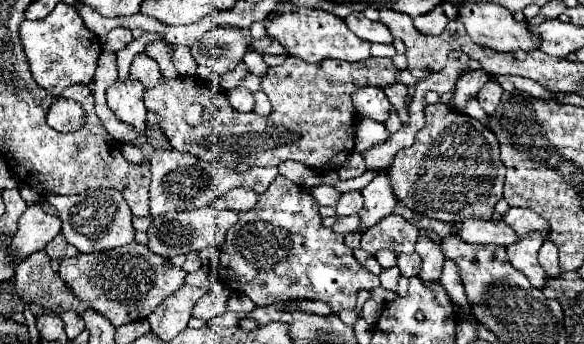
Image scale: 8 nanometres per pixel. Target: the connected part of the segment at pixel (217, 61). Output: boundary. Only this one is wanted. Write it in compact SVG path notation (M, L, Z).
M217 26L205 32L189 50L197 64L225 74L229 68L233 68L233 64L243 60L247 52L247 40L237 28Z

